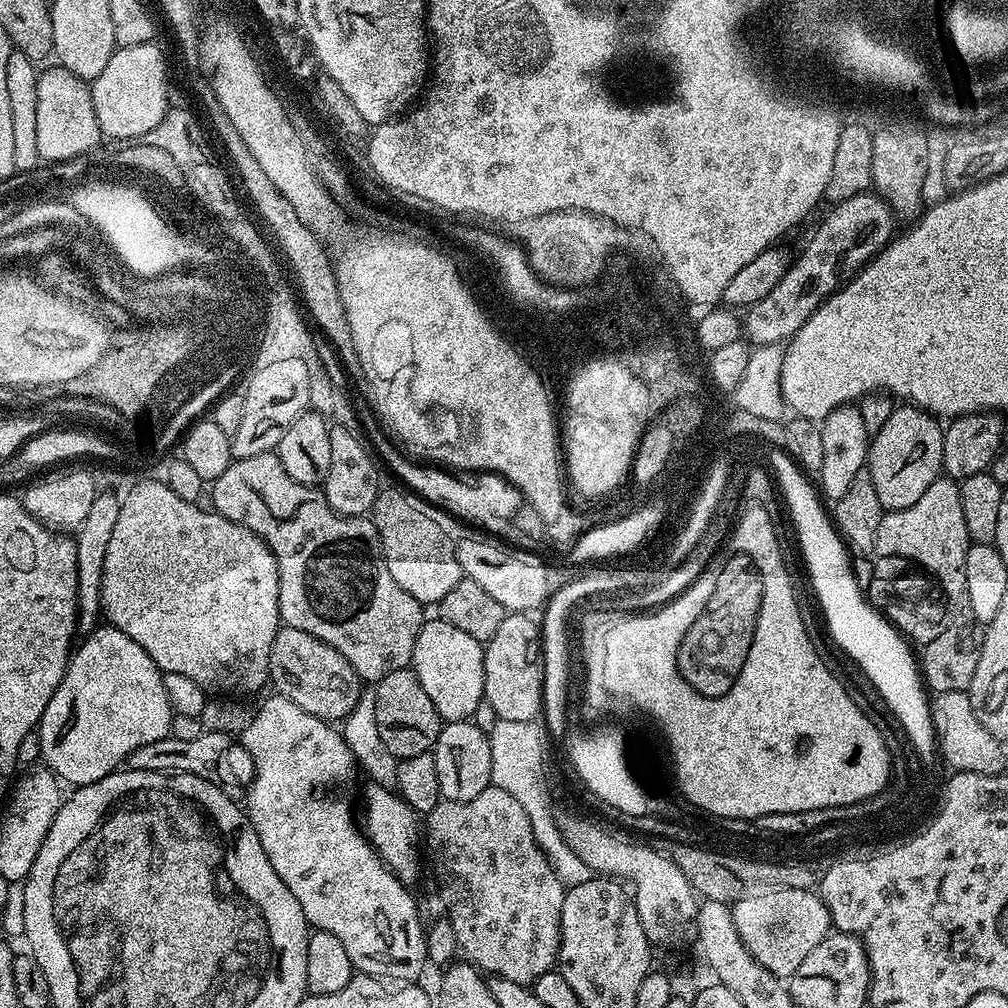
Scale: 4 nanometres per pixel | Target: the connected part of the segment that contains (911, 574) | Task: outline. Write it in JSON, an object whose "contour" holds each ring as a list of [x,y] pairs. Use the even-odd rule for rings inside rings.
{"contour":[[[874,552],[871,557],[872,577],[866,584],[866,599],[881,616],[884,616],[896,627],[897,632],[903,634],[909,641],[923,646],[930,643],[942,630],[946,630],[957,619],[956,608],[960,608],[962,601],[957,596],[948,593],[944,588],[944,580],[924,564],[924,560],[916,560],[916,556],[908,556],[908,552]]]}

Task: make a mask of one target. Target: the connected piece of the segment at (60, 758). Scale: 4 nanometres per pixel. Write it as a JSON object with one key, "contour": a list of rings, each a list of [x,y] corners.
{"contour":[[[97,626],[81,640],[38,725],[40,760],[71,786],[106,778],[138,746],[169,736],[174,715],[166,698],[164,673],[134,638],[126,638],[122,630],[111,626]]]}

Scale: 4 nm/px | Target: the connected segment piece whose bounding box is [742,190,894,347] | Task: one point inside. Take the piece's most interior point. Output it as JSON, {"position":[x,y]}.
{"position":[853,232]}

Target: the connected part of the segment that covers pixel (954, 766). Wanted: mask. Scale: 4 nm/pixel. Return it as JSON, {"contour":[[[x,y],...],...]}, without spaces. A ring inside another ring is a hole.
{"contour":[[[950,690],[937,692],[931,697],[932,725],[938,737],[938,752],[949,764],[952,772],[974,774],[998,774],[1005,771],[1005,745],[986,726],[982,726],[980,712],[972,705],[973,697],[968,692]]]}

